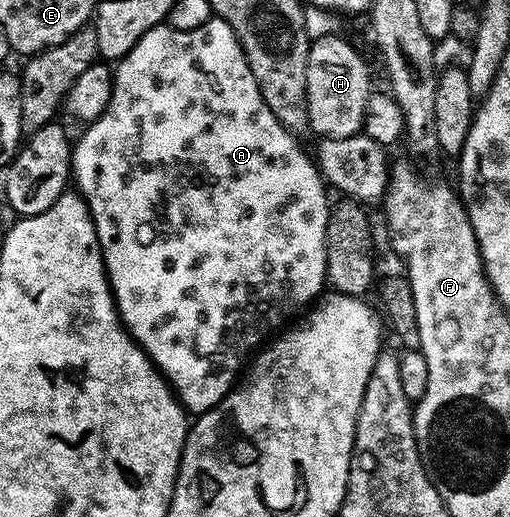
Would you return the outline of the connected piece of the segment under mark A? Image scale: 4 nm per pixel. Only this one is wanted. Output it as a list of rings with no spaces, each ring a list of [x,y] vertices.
[[[215,16],[202,24],[202,28],[193,30],[176,30],[167,24],[150,28],[150,32],[146,32],[142,40],[138,40],[138,44],[130,48],[128,55],[115,63],[110,104],[106,112],[102,112],[102,116],[87,123],[83,130],[84,135],[75,139],[72,148],[72,178],[75,189],[87,202],[88,211],[94,220],[96,239],[104,257],[104,270],[108,274],[108,283],[112,286],[116,311],[120,314],[128,335],[146,351],[148,359],[167,380],[172,393],[180,399],[180,405],[185,411],[192,416],[205,414],[233,389],[235,382],[232,381],[241,377],[250,355],[269,337],[267,334],[275,326],[283,327],[283,322],[299,306],[307,307],[317,297],[315,294],[320,289],[325,289],[324,241],[330,209],[326,183],[309,151],[307,154],[296,143],[297,135],[282,125],[266,100],[262,100],[258,80],[254,80],[254,72],[250,72],[250,64],[239,40],[234,36],[234,28],[230,28],[226,20]]]

